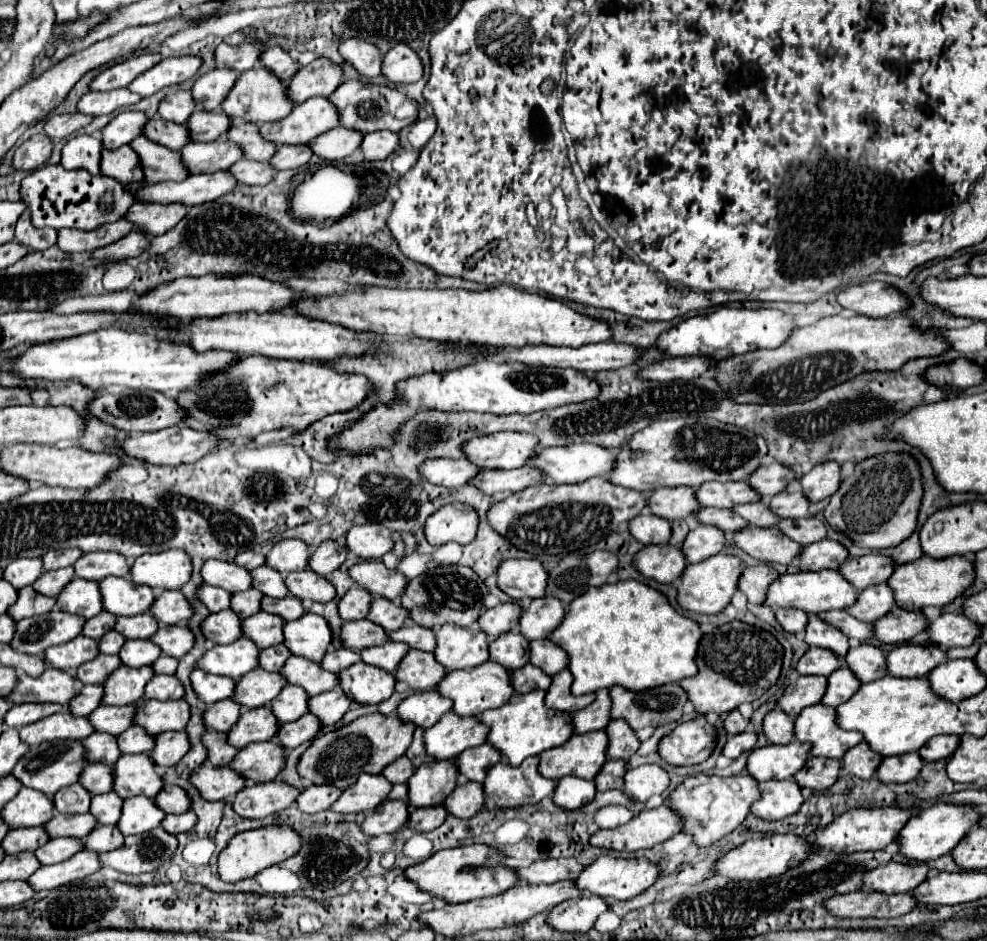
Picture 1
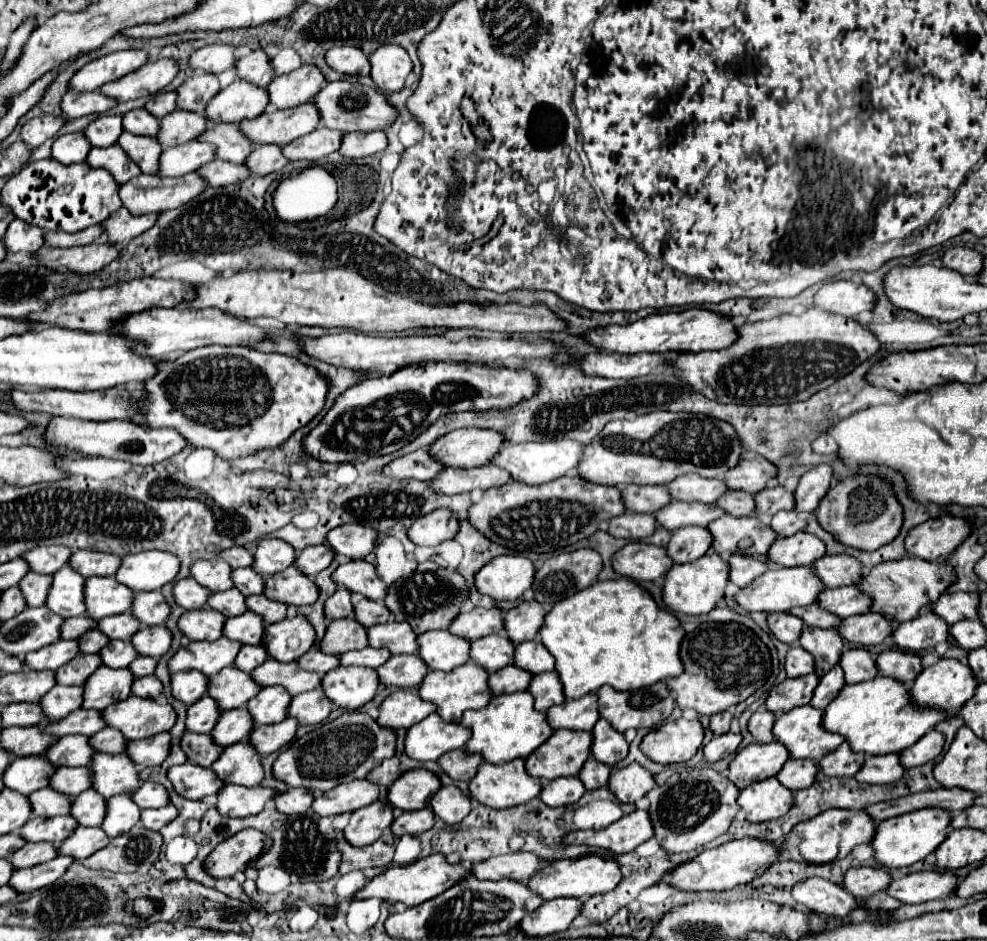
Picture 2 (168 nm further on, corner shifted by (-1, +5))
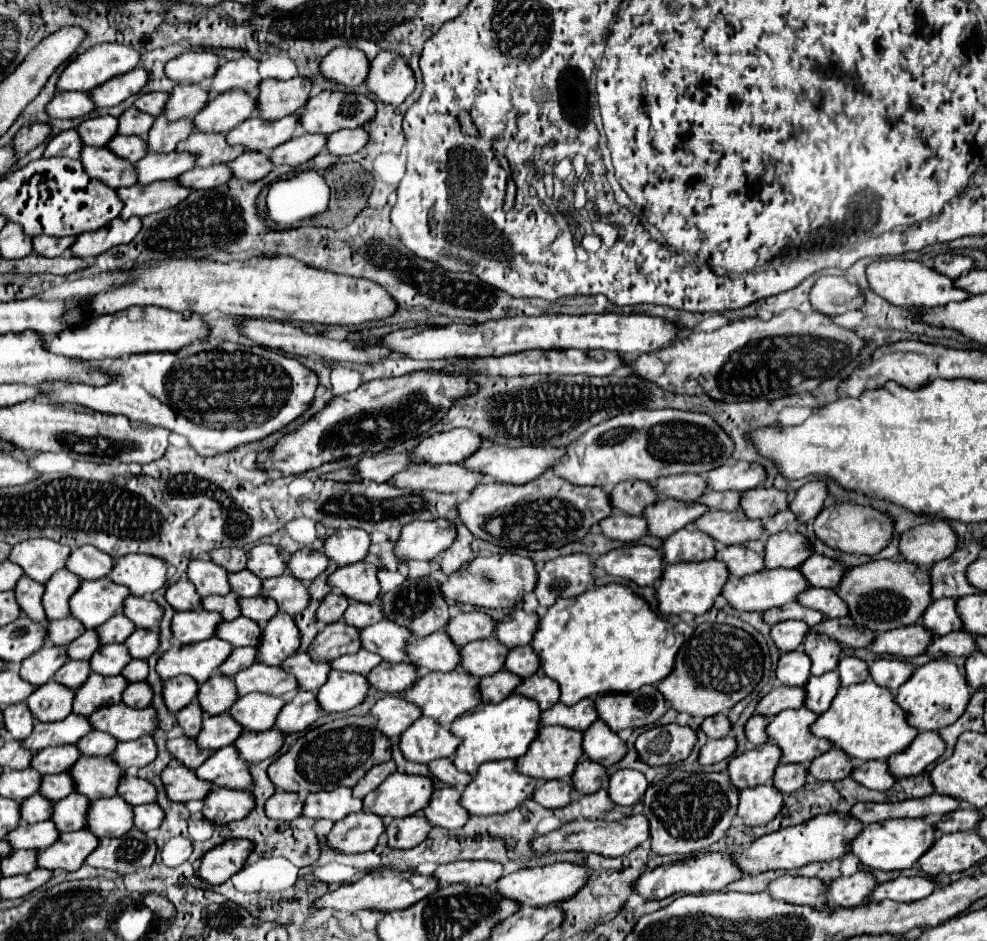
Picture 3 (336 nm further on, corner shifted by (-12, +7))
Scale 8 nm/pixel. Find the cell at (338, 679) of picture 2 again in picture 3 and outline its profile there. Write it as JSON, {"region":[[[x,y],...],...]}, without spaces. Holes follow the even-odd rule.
{"region":[[[330,671],[328,681],[318,691],[318,699],[320,707],[324,707],[326,713],[338,713],[360,705],[366,699],[368,691],[370,685],[364,675]]]}

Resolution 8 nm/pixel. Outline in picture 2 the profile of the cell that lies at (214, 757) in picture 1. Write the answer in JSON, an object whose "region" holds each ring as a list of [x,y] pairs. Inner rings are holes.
{"region":[[[185,731],[185,739],[181,739],[181,749],[185,749],[185,755],[189,761],[201,767],[211,767],[211,763],[223,751],[223,747],[213,745],[209,735],[197,735],[191,731]]]}

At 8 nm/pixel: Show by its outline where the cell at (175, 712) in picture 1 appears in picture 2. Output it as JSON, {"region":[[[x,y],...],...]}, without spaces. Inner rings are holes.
{"region":[[[133,695],[125,701],[109,705],[109,709],[103,709],[101,717],[107,727],[121,731],[127,741],[153,737],[169,731],[175,723],[175,711],[169,707],[169,703],[157,703],[153,699]]]}

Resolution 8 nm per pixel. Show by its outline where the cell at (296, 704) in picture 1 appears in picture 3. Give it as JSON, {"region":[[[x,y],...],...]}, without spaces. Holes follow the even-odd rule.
{"region":[[[250,693],[240,697],[240,703],[232,707],[232,717],[246,729],[266,731],[276,725],[276,717],[284,707],[284,699],[268,693]]]}

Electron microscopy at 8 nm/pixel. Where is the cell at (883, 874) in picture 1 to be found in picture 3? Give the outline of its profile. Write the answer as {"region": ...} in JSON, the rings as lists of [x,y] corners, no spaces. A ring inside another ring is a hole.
{"region":[[[858,871],[852,877],[838,877],[828,885],[826,907],[864,905],[876,889],[876,877],[870,871]]]}

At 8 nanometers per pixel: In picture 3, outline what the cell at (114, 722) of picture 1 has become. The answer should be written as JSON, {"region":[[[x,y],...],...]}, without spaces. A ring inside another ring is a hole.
{"region":[[[70,713],[64,721],[54,721],[54,723],[36,723],[32,735],[24,739],[24,747],[32,747],[32,751],[40,751],[46,747],[56,747],[56,745],[66,745],[66,743],[76,743],[84,735],[92,731],[92,723],[84,715]]]}

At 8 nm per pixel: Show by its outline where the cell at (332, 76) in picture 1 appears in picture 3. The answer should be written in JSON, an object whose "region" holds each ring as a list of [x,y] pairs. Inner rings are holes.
{"region":[[[292,77],[288,81],[264,79],[260,83],[258,113],[268,121],[282,119],[290,113],[304,111],[312,91],[312,81],[308,77]]]}

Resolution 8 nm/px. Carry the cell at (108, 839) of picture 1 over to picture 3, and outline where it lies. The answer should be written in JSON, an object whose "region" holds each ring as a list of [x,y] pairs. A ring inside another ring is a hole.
{"region":[[[90,829],[62,833],[60,839],[52,847],[40,851],[38,867],[74,871],[86,861],[86,857],[98,845],[100,845],[100,839]]]}

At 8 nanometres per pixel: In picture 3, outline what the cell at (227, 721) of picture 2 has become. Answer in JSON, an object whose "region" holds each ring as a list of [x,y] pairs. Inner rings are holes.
{"region":[[[220,713],[220,715],[212,715],[204,719],[204,727],[200,735],[196,737],[196,741],[200,743],[200,747],[218,751],[226,745],[232,745],[240,737],[242,731],[244,729],[230,713]]]}

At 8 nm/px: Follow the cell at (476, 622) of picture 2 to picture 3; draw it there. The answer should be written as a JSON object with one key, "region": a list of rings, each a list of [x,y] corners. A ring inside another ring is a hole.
{"region":[[[480,611],[462,613],[450,619],[446,631],[456,645],[464,647],[466,643],[490,637],[496,631],[496,621],[490,615],[480,613]]]}

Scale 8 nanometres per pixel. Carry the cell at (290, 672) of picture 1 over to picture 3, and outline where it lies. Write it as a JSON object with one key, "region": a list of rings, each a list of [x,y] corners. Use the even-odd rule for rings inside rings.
{"region":[[[254,663],[252,667],[240,671],[234,677],[234,683],[238,687],[240,697],[260,691],[260,693],[270,693],[270,695],[284,695],[288,691],[298,689],[298,679],[284,671],[282,667],[270,667],[264,663]]]}

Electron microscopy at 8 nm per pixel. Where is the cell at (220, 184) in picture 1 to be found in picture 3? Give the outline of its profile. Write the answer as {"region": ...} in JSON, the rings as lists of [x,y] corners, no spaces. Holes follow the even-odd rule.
{"region":[[[172,179],[168,183],[148,183],[148,185],[132,185],[118,189],[120,199],[124,201],[124,209],[120,217],[146,217],[158,211],[166,211],[170,207],[176,207],[190,195],[190,187],[180,185],[178,179]]]}

